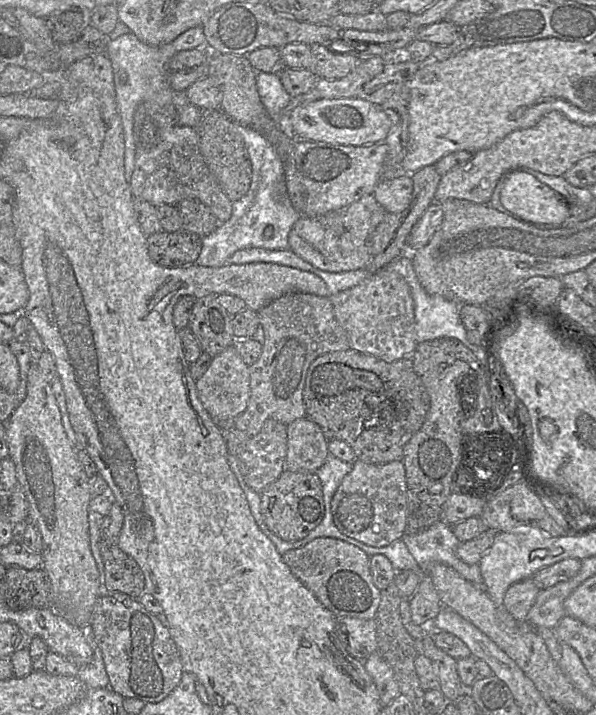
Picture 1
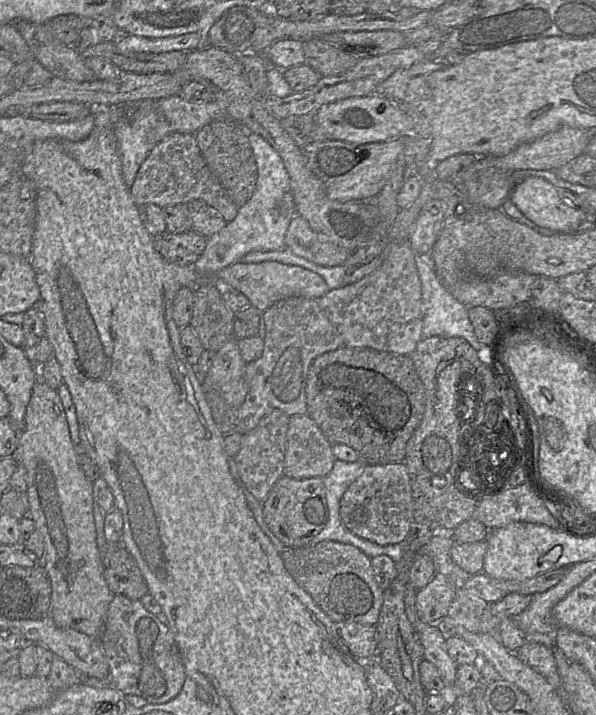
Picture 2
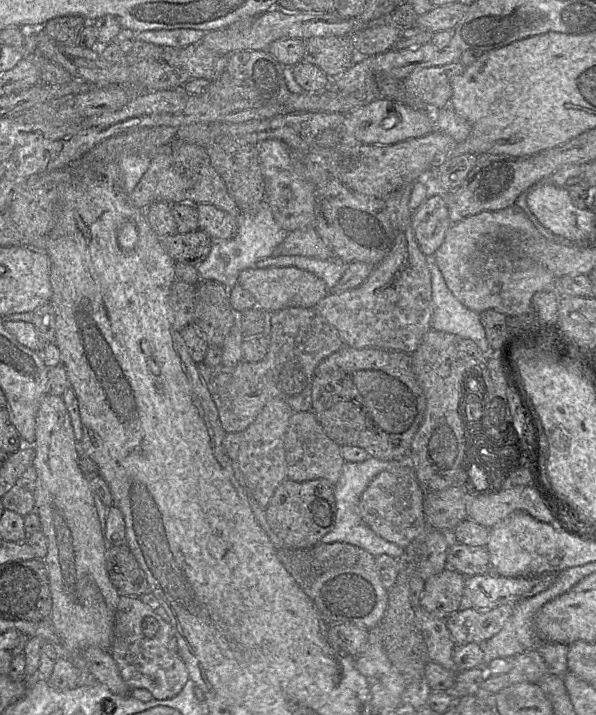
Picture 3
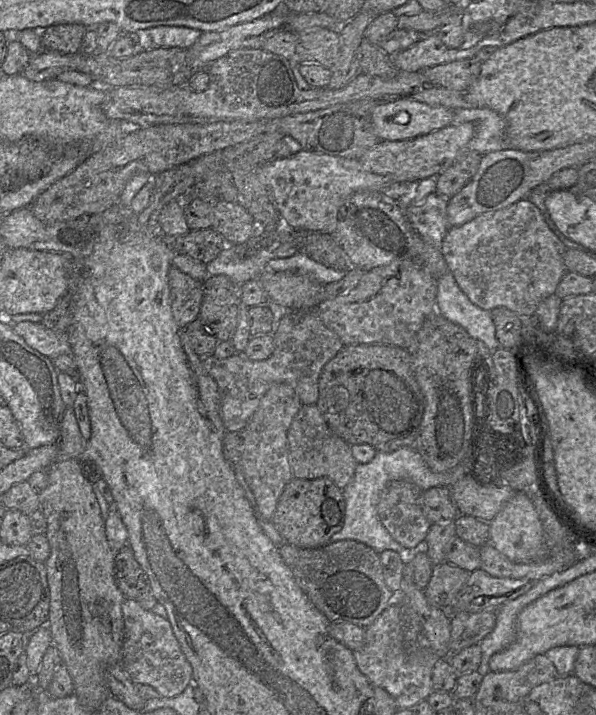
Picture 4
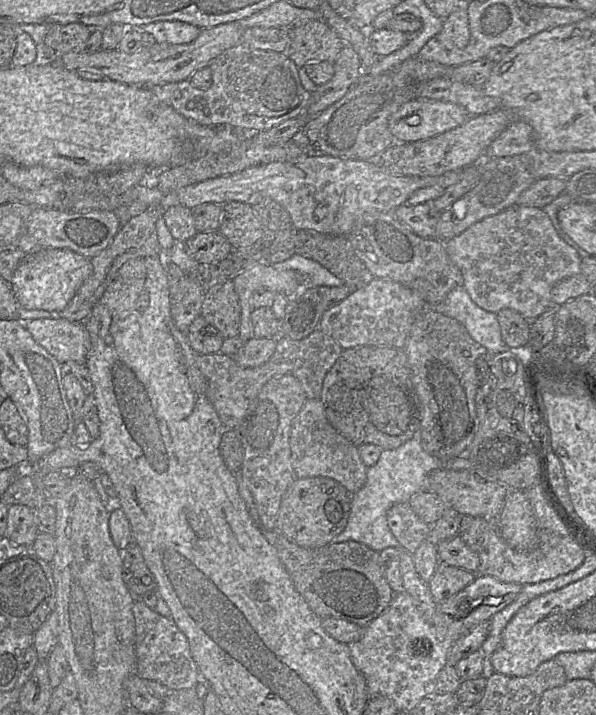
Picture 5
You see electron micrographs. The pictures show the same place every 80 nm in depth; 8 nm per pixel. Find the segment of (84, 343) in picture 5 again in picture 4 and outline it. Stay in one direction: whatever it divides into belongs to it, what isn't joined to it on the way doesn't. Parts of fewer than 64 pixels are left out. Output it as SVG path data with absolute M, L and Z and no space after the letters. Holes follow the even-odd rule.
M19 322L12 325L14 332L41 354L54 359L62 354L70 354L70 345L66 333L56 333L41 322Z

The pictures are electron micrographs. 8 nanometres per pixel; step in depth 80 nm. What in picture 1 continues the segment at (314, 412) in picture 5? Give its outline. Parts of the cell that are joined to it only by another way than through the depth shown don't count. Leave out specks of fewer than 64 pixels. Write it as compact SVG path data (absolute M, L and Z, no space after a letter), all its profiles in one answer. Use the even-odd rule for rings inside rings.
M306 416L288 424L285 470L315 473L329 455L328 442L320 427Z

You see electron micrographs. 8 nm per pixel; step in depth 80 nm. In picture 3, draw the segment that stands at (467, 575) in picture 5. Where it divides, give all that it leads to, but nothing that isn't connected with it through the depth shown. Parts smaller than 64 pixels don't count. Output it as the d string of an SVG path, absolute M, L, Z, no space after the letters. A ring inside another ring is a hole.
M449 567L425 581L420 606L431 615L447 618L464 604L465 576Z

